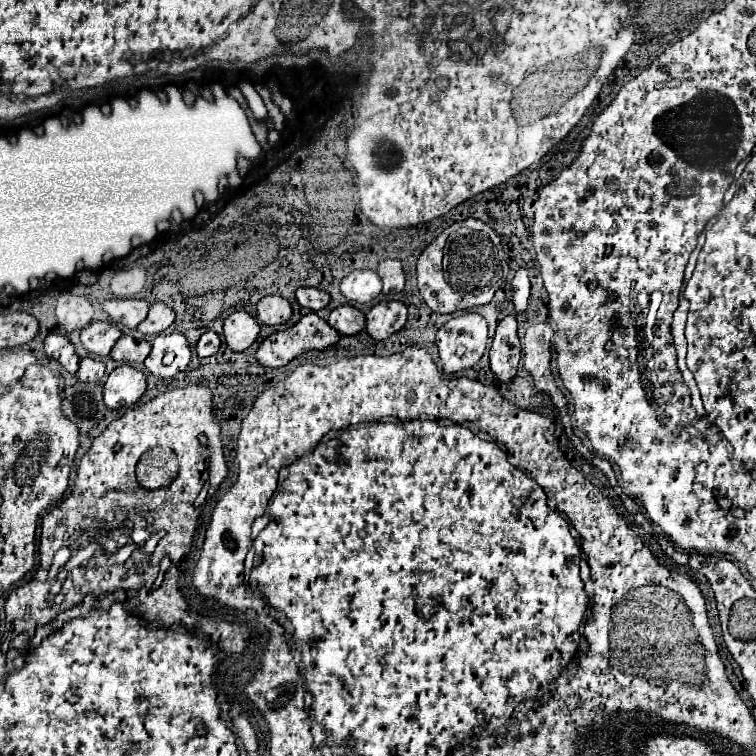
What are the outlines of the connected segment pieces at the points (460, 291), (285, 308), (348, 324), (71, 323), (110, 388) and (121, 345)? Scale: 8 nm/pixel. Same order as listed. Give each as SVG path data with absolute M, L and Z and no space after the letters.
M465 218L447 226L417 260L417 284L427 306L437 314L451 314L489 304L495 290L507 284L507 258L499 234L477 218Z
M265 296L257 302L257 318L263 324L283 324L291 318L291 304L281 296Z
M349 304L337 306L335 310L331 310L327 320L337 332L347 334L347 336L357 334L365 328L365 316L361 316L361 312L355 306L349 306Z
M63 294L57 300L57 320L59 324L71 332L75 328L83 328L91 322L93 318L93 306L85 296L71 296L71 294Z
M119 366L115 368L105 386L103 386L103 400L105 406L111 410L133 406L145 392L145 380L143 372L131 366Z
M121 336L111 348L111 358L125 362L125 364L143 362L149 350L151 350L151 344L147 340L135 340L133 336Z

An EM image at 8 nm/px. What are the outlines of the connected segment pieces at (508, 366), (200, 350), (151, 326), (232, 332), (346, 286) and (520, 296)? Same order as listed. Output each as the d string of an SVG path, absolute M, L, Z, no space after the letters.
M505 316L493 336L493 344L489 348L489 366L495 376L503 382L511 380L517 372L519 364L519 336L517 336L517 316Z
M207 332L207 334L203 334L201 338L199 338L199 342L197 342L197 356L199 358L205 358L205 356L213 356L217 350L219 350L219 344L221 344L221 340L219 340L219 336L215 334L215 332Z
M153 304L149 308L147 318L137 326L137 332L153 336L153 334L161 334L163 330L167 330L175 320L175 312L165 306L165 304Z
M233 312L223 322L223 334L225 334L225 342L231 350L243 352L255 342L255 338L259 334L259 322L253 316L249 316L247 312Z
M353 270L341 280L341 292L351 302L367 304L381 294L381 280L373 270Z
M521 266L515 272L515 278L511 282L511 290L513 290L513 302L515 302L515 314L525 312L527 308L527 300L529 300L529 292L531 292L531 282L527 276L527 268Z

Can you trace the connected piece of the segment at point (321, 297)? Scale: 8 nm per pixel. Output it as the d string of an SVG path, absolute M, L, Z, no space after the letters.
M301 286L295 290L295 298L303 308L309 308L313 312L325 308L329 304L329 294L321 292L319 288L311 288L311 286Z

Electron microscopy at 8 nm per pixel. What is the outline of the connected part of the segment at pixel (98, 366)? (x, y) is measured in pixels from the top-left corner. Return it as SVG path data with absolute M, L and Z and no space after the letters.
M81 358L77 376L79 376L79 380L83 380L83 382L101 380L101 376L103 376L103 372L105 372L103 368L105 368L103 362L97 362L97 360L93 360L93 358Z

